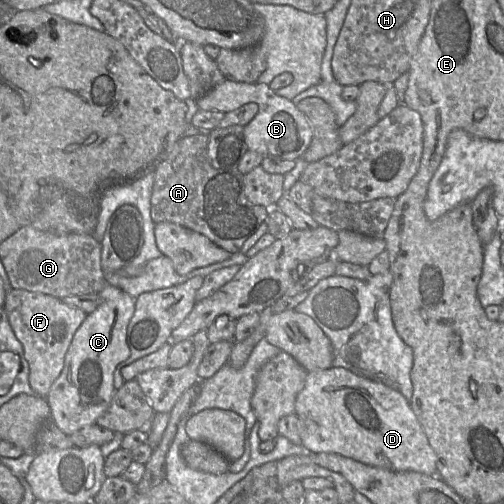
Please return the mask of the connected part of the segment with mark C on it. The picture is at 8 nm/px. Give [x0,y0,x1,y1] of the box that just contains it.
[47,284,135,435]

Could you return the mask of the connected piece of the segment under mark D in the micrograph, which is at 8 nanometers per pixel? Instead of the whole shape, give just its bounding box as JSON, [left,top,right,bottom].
[295,367,437,475]

